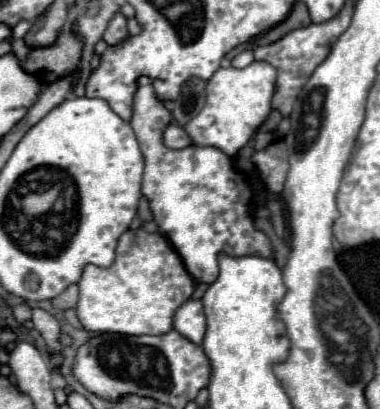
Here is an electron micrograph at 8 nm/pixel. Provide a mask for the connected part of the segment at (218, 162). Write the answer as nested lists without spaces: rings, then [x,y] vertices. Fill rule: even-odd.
[[[142,78],[142,82],[138,82],[138,94],[134,98],[134,118],[130,122],[146,160],[142,194],[150,202],[158,232],[166,236],[178,250],[192,278],[206,284],[214,282],[214,278],[218,278],[220,252],[228,252],[234,256],[274,256],[268,236],[256,230],[252,224],[248,206],[252,192],[244,176],[232,168],[230,156],[222,154],[218,148],[186,146],[182,150],[170,150],[162,146],[162,130],[170,124],[170,120],[170,112],[162,102],[158,102],[158,98],[154,98],[150,82]]]

